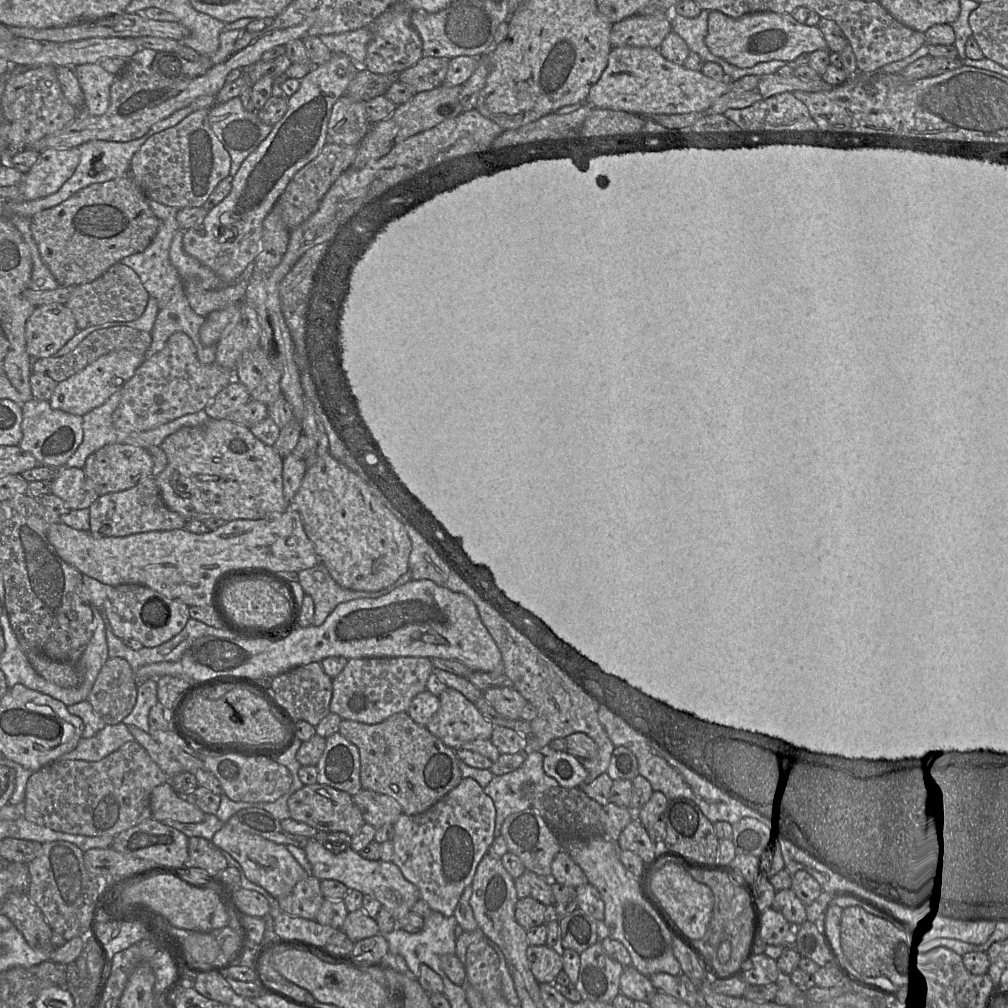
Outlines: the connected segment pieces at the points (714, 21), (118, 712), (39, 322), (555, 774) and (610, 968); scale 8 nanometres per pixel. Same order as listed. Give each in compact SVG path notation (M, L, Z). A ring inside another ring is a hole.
M718 10L709 11L705 44L714 55L740 68L771 60L791 62L802 53L828 48L817 25L801 24L791 14L754 12L733 18Z
M109 658L102 666L87 700L107 725L121 723L137 699L135 674L123 658Z
M65 304L37 306L25 325L27 352L33 360L55 356L77 331L75 318Z
M555 750L543 752L544 772L555 779L564 788L580 787L587 778L587 772L573 755Z
M601 941L579 954L578 980L574 985L582 1000L611 1003L620 993L620 977L624 967L603 950Z

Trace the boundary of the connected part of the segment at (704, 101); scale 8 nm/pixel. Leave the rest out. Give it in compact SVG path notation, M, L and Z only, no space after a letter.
M622 46L610 51L607 66L590 88L586 103L635 115L685 114L708 109L729 85L729 79L715 80L667 60L657 48Z

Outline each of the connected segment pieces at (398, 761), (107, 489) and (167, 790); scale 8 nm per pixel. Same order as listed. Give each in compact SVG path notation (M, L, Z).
M407 712L393 714L378 724L342 719L339 733L359 750L362 789L392 797L401 806L403 814L418 815L427 811L454 789L463 778L455 750L432 735L425 726L414 722Z
M108 444L86 459L83 467L87 479L99 496L130 489L152 476L153 460L147 449L130 444Z
M170 781L152 790L150 806L152 818L157 821L169 819L180 823L199 823L205 818L201 810L179 797Z

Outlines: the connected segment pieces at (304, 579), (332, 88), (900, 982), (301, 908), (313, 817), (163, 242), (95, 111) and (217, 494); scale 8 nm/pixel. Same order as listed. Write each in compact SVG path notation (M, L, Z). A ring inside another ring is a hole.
M318 563L312 568L302 570L298 572L299 583L302 586L305 594L312 597L314 601L314 616L312 620L312 626L320 626L324 623L330 613L335 609L335 607L344 602L350 600L361 599L361 598L378 598L401 586L411 580L411 572L408 570L404 573L395 583L392 585L378 590L378 591L357 591L351 590L340 586L331 576L328 569L323 563Z
M332 53L329 61L313 67L301 80L299 89L289 97L288 109L284 116L273 125L269 135L242 162L232 178L229 194L208 211L199 226L184 231L183 249L187 254L196 258L228 283L237 280L247 266L253 264L261 248L264 219L274 208L296 172L316 158L327 143L327 130L332 108L338 98L346 93L350 81L358 70L359 66L344 53Z
M848 906L840 916L840 948L843 954L840 966L852 975L875 985L876 977L883 978L892 986L907 986L911 982L912 967L906 947L903 926L891 918L882 918L860 907Z
M313 875L299 881L293 890L283 898L278 898L280 910L291 916L315 920L324 901L320 880Z
M319 783L304 785L288 799L290 818L324 832L343 832L353 837L365 824L361 810L345 791Z
M149 201L150 208L159 220L158 231L150 245L142 252L130 255L121 260L121 263L128 266L138 275L141 283L151 297L157 300L158 313L150 332L152 342L149 349L144 354L144 360L149 359L155 353L162 350L169 337L175 332L183 332L193 341L198 360L203 364L215 362L215 346L205 346L199 338L199 330L205 321L204 316L200 316L191 308L184 291L184 282L179 276L176 268L169 258L169 249L175 233L180 229L176 220L178 208L166 206L156 201Z
M97 64L72 67L84 94L84 106L77 116L100 116L110 105L110 88L115 75Z
M209 419L202 425L182 427L160 445L167 456L166 468L155 477L163 501L187 521L199 515L212 515L226 522L261 519L282 514L292 507L283 493L283 458L273 446L256 438L249 428L227 419Z

